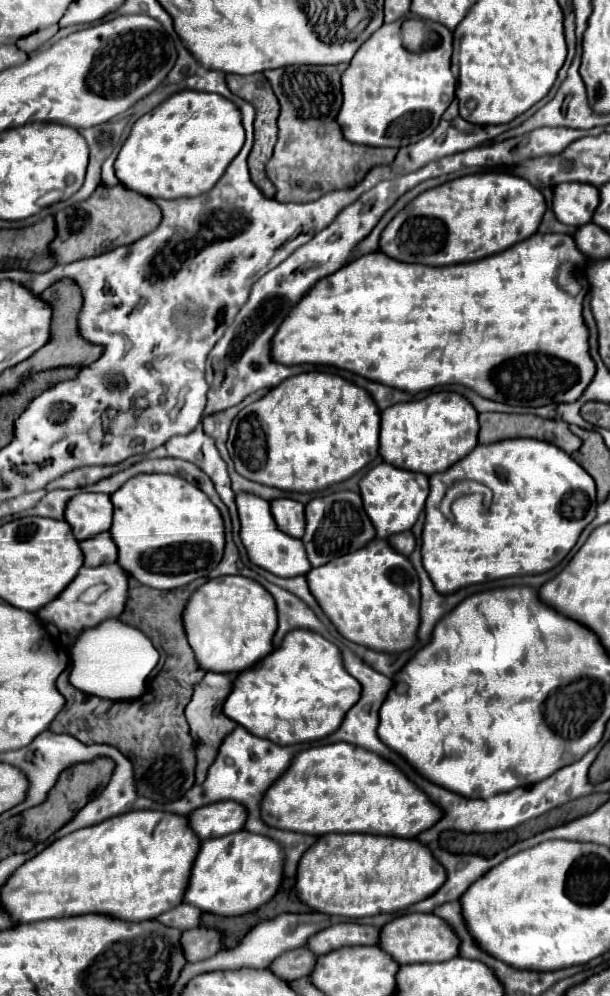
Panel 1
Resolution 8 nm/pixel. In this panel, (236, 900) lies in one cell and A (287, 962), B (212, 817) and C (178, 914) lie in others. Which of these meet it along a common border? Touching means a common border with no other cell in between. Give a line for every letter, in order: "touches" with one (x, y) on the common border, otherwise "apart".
A: apart
B: touches (223, 835)
C: touches (191, 905)

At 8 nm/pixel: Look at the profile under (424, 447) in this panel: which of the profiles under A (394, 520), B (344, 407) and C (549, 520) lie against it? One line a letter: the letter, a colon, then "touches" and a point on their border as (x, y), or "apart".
A: touches (406, 469)
B: touches (379, 432)
C: touches (454, 463)

